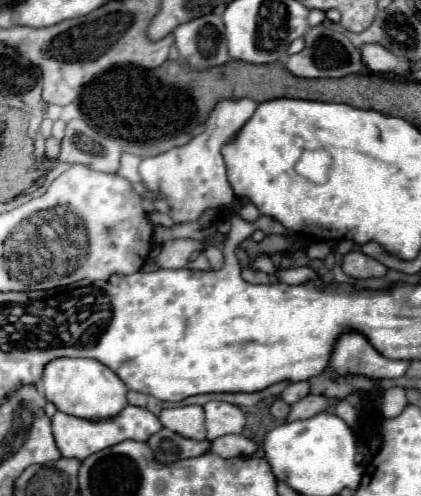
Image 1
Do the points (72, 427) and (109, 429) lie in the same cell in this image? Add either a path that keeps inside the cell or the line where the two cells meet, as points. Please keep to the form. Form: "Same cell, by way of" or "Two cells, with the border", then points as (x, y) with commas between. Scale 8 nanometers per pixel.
Same cell, by way of (91, 430)

